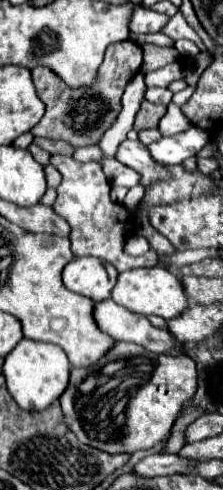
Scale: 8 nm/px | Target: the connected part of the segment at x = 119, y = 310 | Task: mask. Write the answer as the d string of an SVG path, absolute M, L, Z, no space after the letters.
M113 299L95 303L95 321L99 329L109 333L115 341L131 341L159 355L167 355L169 351L183 347L167 327L159 329L151 325L147 317L127 311Z

